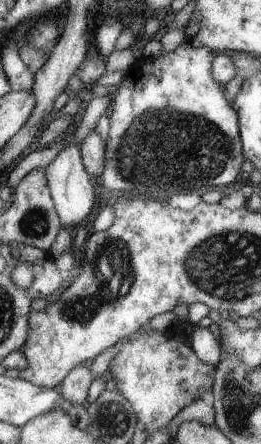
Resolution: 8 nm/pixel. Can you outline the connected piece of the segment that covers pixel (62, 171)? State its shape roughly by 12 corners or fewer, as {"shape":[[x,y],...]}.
{"shape":[[80,145],[64,147],[47,168],[63,228],[84,226],[96,186]]}

